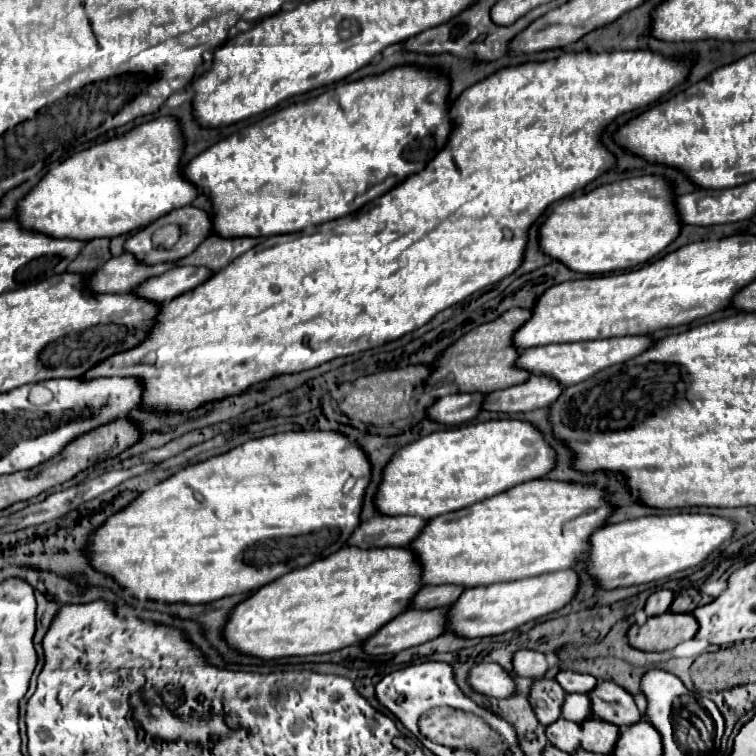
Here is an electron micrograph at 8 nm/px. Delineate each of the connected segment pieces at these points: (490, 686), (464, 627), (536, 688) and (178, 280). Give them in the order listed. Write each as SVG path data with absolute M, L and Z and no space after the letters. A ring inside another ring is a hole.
M478 664L470 670L470 686L486 696L510 698L516 694L516 674L504 670L500 664Z
M560 570L550 574L540 574L514 582L500 582L488 586L476 586L466 590L450 608L450 630L466 636L466 638L482 638L496 636L508 630L516 630L518 626L536 620L540 616L558 612L566 604L576 598L580 590L580 578L576 570Z
M538 680L530 690L530 702L544 726L554 724L562 716L564 698L566 692L556 680Z
M180 266L162 276L150 278L140 284L134 292L144 292L144 296L152 296L152 300L174 300L182 292L200 286L204 280L212 276L212 270L206 266Z

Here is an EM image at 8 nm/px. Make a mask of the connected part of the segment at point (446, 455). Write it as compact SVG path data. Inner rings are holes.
M502 418L502 420L488 420L488 422L480 422L480 424L466 424L466 426L458 426L458 428L450 428L450 430L440 430L440 432L432 432L404 448L400 448L394 458L388 462L386 470L384 470L384 480L380 484L380 490L376 494L376 506L382 514L386 516L406 516L408 512L416 512L420 516L428 516L434 518L434 516L440 516L444 512L454 512L456 508L466 508L468 504L476 504L480 500L486 500L490 496L496 496L508 488L514 488L516 484L522 484L522 482L528 482L528 480L536 480L536 478L544 478L550 470L554 470L556 466L556 450L544 440L544 434L532 424L532 422L526 422L526 420L508 420L508 418Z

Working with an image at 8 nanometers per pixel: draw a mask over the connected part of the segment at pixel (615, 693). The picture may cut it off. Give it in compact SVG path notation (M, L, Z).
M614 682L598 684L588 696L592 700L594 714L600 716L602 720L610 720L612 724L618 724L620 728L638 724L640 718L644 716L642 710L636 706L634 696Z

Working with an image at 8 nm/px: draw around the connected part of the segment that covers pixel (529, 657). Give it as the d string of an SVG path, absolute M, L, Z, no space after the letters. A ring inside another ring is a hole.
M518 650L514 654L514 672L518 676L534 676L534 678L542 678L548 672L548 662L546 662L546 654L536 652L536 650Z

